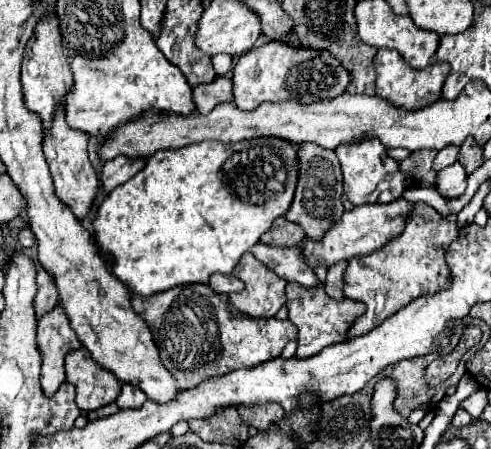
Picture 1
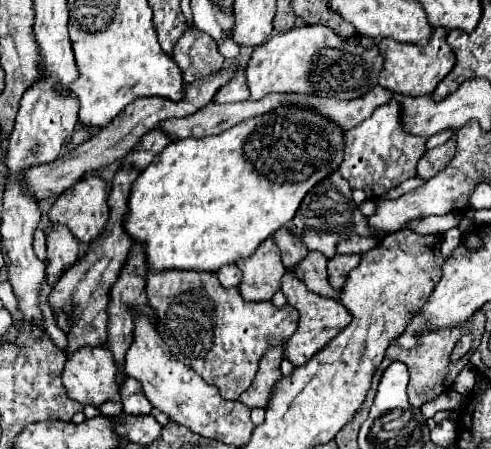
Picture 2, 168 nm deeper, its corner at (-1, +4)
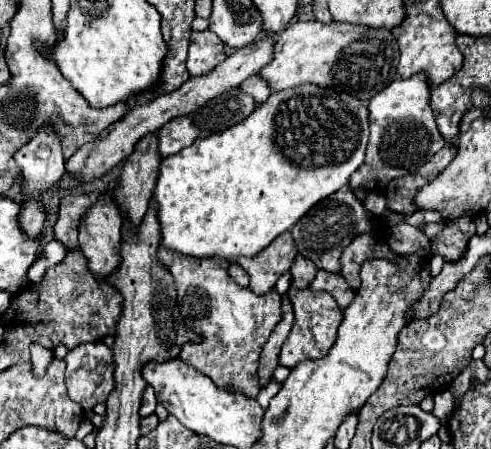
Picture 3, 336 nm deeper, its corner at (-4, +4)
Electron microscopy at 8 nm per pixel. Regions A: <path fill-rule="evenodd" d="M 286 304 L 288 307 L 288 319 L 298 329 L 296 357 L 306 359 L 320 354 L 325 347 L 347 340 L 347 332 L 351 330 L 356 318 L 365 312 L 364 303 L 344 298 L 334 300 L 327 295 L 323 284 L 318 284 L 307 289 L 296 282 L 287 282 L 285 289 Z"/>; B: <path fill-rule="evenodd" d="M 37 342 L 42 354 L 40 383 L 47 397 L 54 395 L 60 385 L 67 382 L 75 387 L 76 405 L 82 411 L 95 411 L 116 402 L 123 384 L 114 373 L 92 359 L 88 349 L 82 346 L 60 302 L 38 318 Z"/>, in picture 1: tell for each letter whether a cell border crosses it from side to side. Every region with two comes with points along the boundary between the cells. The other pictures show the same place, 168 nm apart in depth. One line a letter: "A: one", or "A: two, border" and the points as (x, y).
A: one
B: two, border (82, 346), (70, 350), (64, 357), (65, 381)

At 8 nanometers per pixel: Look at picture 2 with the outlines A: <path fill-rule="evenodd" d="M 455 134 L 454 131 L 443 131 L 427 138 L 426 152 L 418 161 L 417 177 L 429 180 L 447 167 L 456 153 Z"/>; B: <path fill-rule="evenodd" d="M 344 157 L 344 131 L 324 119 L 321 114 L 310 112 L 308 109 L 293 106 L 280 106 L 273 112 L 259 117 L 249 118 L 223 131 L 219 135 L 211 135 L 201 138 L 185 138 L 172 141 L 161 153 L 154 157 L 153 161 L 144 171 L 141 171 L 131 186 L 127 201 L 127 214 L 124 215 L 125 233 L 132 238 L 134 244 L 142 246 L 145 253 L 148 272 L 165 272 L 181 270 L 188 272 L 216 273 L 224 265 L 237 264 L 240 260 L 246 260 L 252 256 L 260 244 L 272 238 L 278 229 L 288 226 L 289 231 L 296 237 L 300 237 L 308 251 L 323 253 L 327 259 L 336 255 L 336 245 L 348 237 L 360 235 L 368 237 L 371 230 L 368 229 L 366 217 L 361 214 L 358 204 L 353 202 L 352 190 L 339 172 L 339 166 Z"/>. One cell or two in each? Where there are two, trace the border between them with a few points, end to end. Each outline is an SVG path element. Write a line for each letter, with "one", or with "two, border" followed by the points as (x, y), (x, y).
A: two, border (453, 138), (449, 138), (445, 142), (426, 151)
B: two, border (337, 168), (319, 180), (304, 195), (287, 225)

